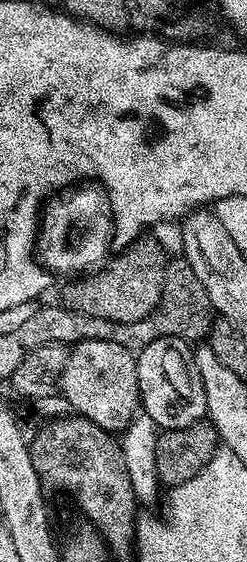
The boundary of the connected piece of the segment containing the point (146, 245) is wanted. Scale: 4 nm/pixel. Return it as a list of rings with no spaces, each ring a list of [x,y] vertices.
[[[151,236],[136,238],[126,250],[116,253],[115,259],[112,257],[90,276],[79,276],[71,280],[75,282],[69,283],[63,290],[62,301],[65,305],[78,314],[97,316],[110,322],[145,320],[145,316],[152,314],[163,299],[163,285],[169,261],[169,255],[163,251],[162,244],[155,238],[147,237]]]

